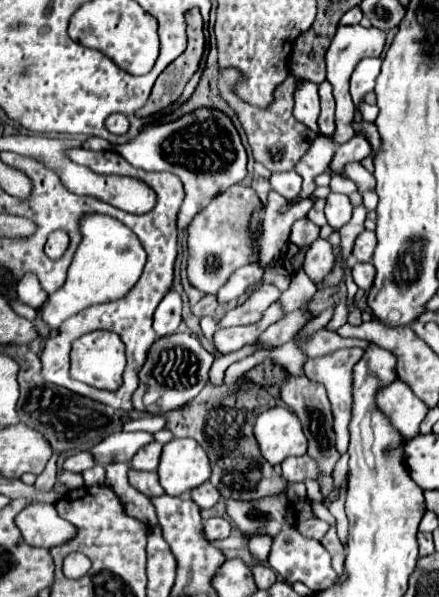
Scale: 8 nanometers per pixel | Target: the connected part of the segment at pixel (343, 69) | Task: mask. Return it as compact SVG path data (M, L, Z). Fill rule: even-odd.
M339 25L337 27L337 33L331 41L331 47L327 49L327 55L325 55L325 63L327 63L327 81L333 85L333 97L335 97L335 103L337 103L337 113L335 113L335 133L333 133L333 139L335 143L345 143L349 141L353 135L355 135L355 129L351 129L353 125L353 117L355 117L355 105L351 101L351 95L349 95L349 79L351 79L351 73L355 71L355 65L365 59L365 57L381 57L383 49L385 49L385 31L381 29L375 29L375 27L361 27L361 25Z

